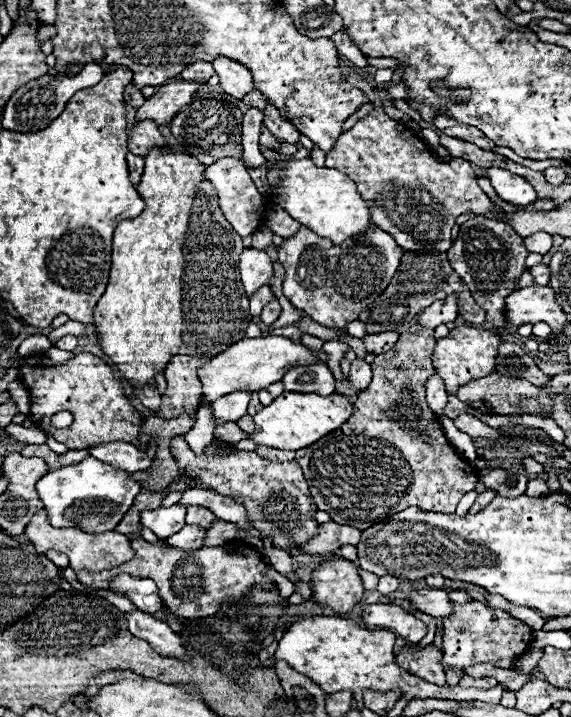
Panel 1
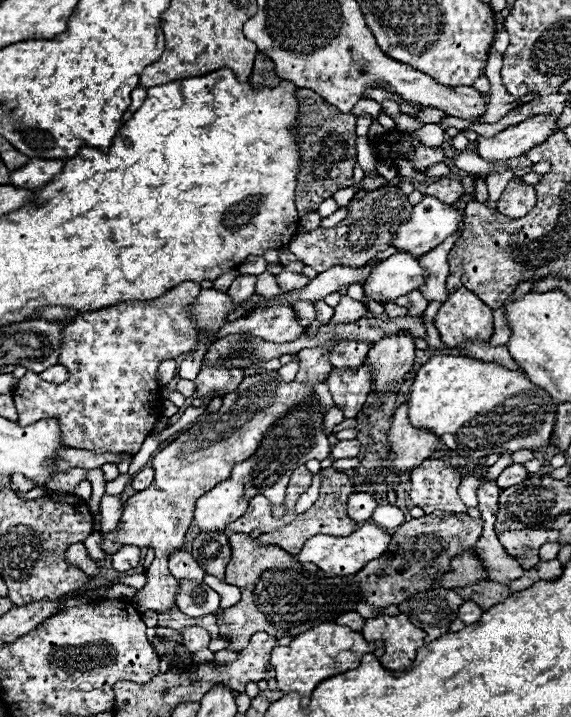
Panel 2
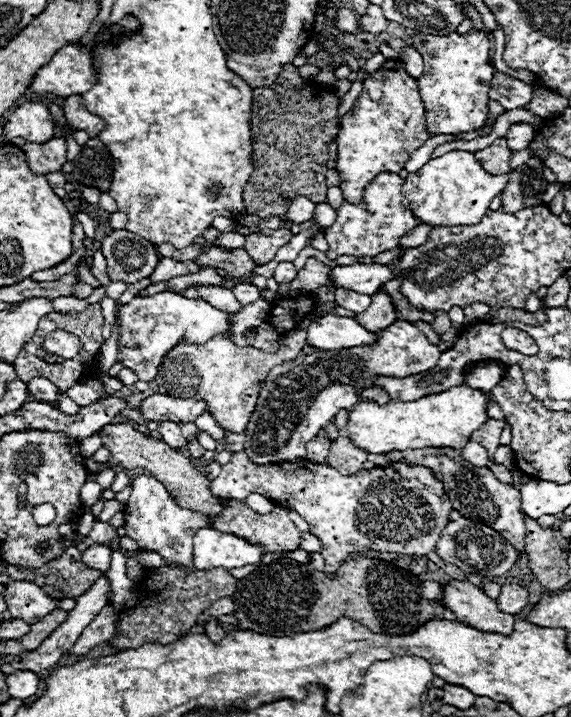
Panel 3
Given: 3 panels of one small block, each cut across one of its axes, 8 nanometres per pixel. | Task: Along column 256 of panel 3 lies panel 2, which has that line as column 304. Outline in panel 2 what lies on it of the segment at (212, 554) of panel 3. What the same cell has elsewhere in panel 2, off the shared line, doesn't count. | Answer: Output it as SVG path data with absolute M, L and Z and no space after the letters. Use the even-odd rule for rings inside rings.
M362 524L358 530L354 530L350 536L326 536L326 534L316 534L312 536L300 554L296 554L296 560L300 562L314 562L322 572L330 572L336 576L348 576L348 574L356 574L362 570L362 566L366 566L368 562L380 558L386 550L388 544L392 540L392 534L386 532L386 528L380 528L376 524Z

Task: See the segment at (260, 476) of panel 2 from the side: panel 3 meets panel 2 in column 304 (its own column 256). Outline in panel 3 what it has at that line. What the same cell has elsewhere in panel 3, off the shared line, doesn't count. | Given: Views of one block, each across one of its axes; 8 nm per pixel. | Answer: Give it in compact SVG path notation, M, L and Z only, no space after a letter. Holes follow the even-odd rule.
M396 320L388 328L378 334L378 340L370 346L354 346L342 350L316 350L304 358L304 362L290 372L278 376L272 382L266 382L258 394L256 410L250 416L246 426L246 444L244 452L254 464L270 464L270 462L294 462L298 458L306 458L306 444L316 438L316 434L330 424L330 420L340 410L350 410L360 400L360 392L374 386L376 376L394 376L406 378L408 374L420 374L436 366L440 358L440 350L432 346L426 336L410 322Z

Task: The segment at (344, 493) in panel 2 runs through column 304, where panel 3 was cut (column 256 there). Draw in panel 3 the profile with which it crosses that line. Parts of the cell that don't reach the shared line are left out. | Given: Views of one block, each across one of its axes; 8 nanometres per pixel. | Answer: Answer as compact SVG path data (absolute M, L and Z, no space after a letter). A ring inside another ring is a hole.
M218 498L222 504L222 512L218 516L208 518L210 527L221 532L232 532L236 536L250 538L252 542L260 542L264 546L264 552L280 552L280 550L296 550L300 544L300 530L290 522L286 508L272 508L268 514L258 514L252 508L248 508L244 502Z

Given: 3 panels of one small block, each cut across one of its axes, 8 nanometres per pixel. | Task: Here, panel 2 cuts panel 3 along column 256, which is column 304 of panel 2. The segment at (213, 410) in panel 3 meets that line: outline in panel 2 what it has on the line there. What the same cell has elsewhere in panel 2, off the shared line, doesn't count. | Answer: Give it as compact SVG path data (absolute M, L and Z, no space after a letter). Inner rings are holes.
M328 342L328 346L300 350L298 354L300 370L296 380L290 384L280 382L280 376L274 372L244 378L234 392L224 396L224 404L220 410L200 416L190 430L186 430L172 442L172 452L180 454L152 456L154 482L150 484L150 488L136 492L132 498L126 500L128 504L124 508L122 520L118 522L118 528L106 534L100 544L100 548L106 554L114 554L122 546L130 544L140 548L148 546L154 548L156 558L150 566L150 572L146 572L146 584L142 588L144 592L138 590L132 598L132 604L138 611L168 610L176 604L178 582L166 570L166 560L172 554L172 550L184 544L198 498L204 496L208 490L212 490L212 486L216 486L224 478L230 478L232 466L236 462L242 462L244 458L250 458L256 452L266 430L276 420L280 420L288 410L292 410L296 404L314 394L312 386L324 382L332 372L332 364L328 362L332 346L334 342Z

